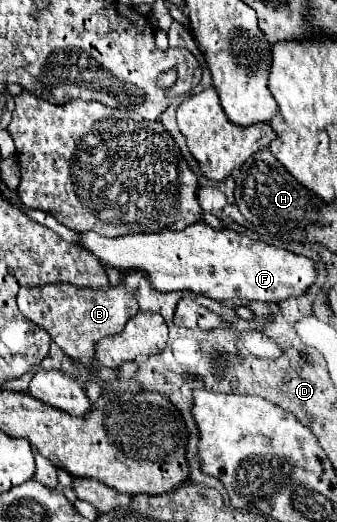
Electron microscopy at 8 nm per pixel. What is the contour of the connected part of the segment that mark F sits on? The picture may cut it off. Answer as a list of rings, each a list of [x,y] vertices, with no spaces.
[[[203,222],[179,232],[163,230],[157,234],[127,234],[121,238],[83,232],[79,242],[83,248],[93,252],[101,264],[125,270],[145,270],[151,276],[153,288],[159,292],[191,290],[213,300],[277,304],[285,298],[307,294],[317,280],[317,268],[311,258],[257,242],[229,228],[215,230]]]

